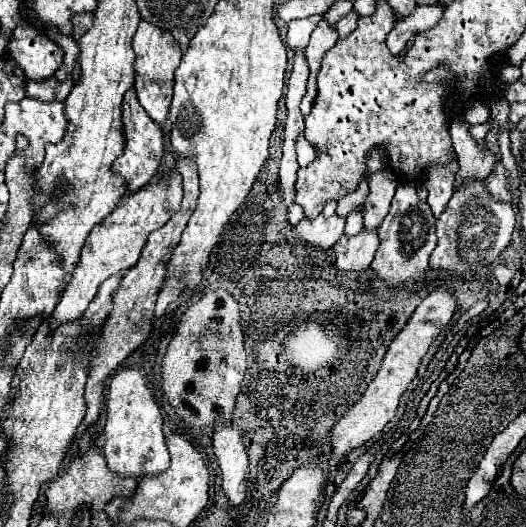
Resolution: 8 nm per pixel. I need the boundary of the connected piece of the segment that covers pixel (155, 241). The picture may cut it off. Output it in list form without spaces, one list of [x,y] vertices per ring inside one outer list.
[[[179,157],[179,173],[183,175],[183,201],[181,201],[181,209],[157,231],[153,231],[147,239],[147,245],[141,251],[141,257],[137,261],[137,265],[127,273],[127,277],[123,277],[123,281],[119,283],[119,289],[113,293],[113,311],[105,321],[105,327],[99,333],[99,339],[95,345],[87,343],[83,345],[87,351],[93,349],[93,365],[89,369],[89,379],[85,385],[85,403],[87,403],[87,413],[83,423],[79,425],[77,433],[83,433],[85,427],[89,427],[91,423],[95,423],[95,419],[99,417],[101,411],[101,401],[103,401],[103,385],[105,381],[117,371],[117,367],[149,337],[151,333],[151,325],[153,325],[153,311],[155,311],[155,301],[157,295],[167,279],[167,263],[173,257],[173,249],[179,245],[181,241],[181,233],[187,227],[187,221],[195,209],[197,203],[197,195],[199,195],[199,181],[197,181],[197,173],[195,173],[195,161],[191,157]]]

